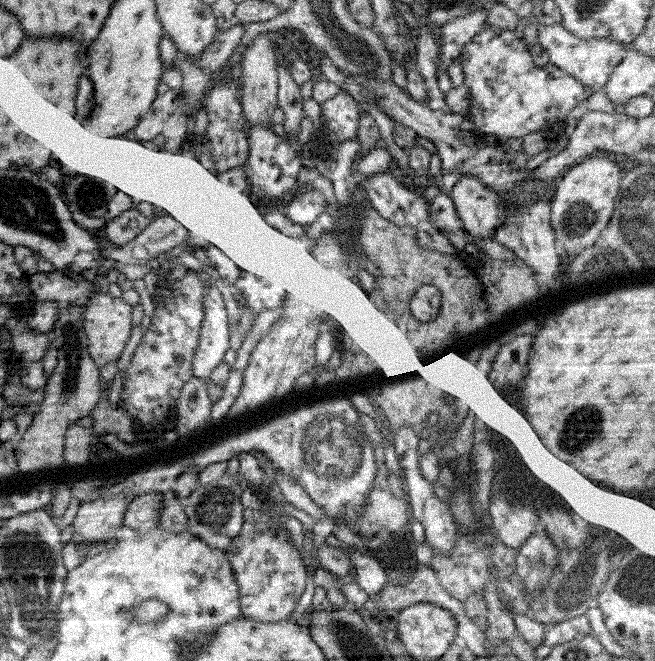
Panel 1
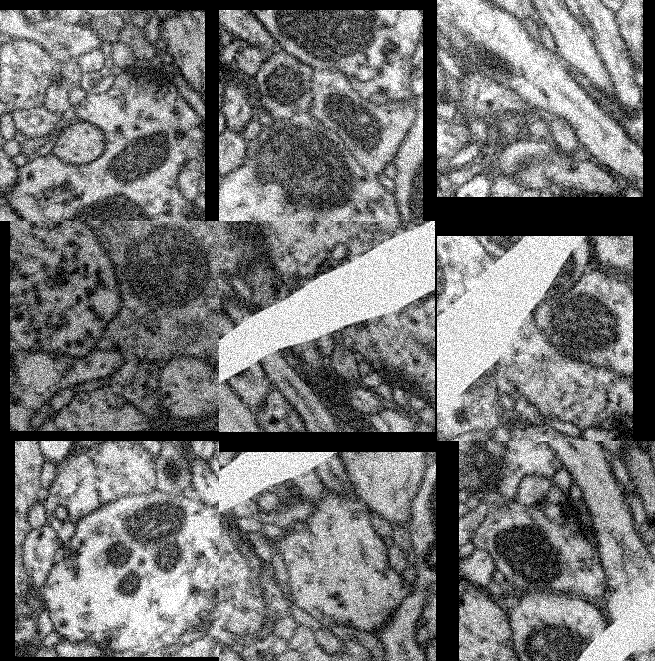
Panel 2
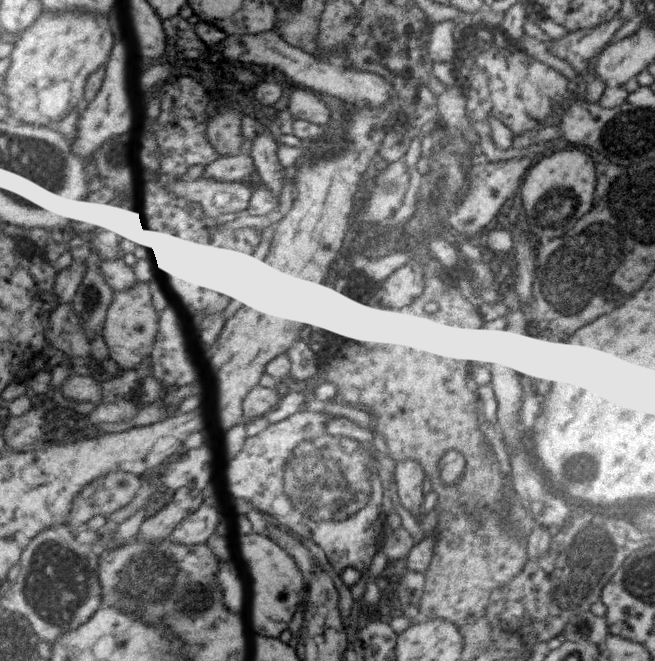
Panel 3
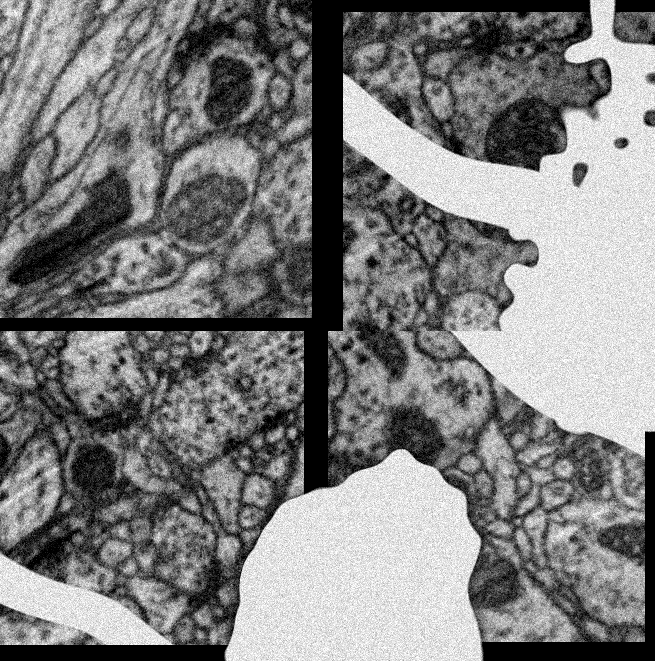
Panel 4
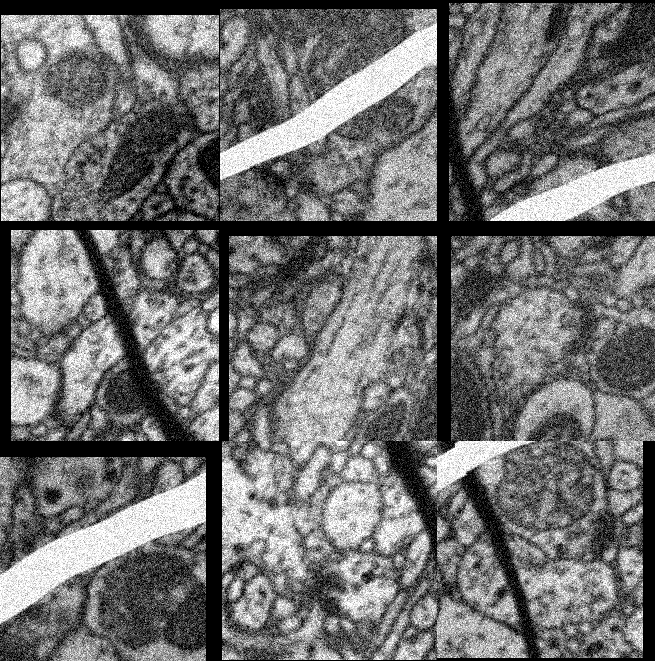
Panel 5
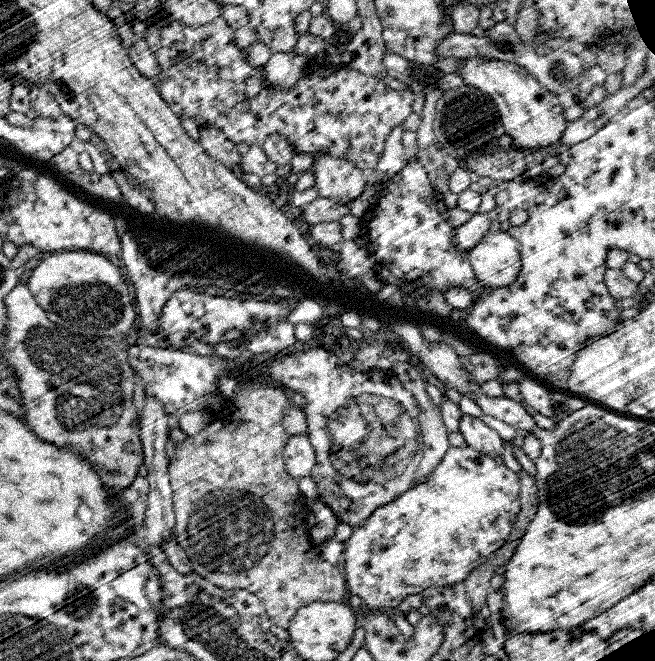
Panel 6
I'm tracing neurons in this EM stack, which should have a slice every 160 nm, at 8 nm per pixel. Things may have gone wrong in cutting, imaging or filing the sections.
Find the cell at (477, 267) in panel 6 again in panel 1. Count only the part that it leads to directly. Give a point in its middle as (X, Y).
(109, 320)

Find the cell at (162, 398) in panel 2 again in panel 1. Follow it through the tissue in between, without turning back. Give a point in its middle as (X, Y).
(426, 631)

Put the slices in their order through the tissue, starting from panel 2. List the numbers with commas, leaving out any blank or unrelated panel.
2, 4, 6, 5, 3, 1

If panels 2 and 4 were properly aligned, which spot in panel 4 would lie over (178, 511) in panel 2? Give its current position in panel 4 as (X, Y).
(590, 504)

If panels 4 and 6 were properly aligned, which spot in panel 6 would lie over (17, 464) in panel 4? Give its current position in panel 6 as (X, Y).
(540, 93)

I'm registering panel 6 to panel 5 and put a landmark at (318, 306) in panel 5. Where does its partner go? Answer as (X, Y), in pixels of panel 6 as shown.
(213, 125)

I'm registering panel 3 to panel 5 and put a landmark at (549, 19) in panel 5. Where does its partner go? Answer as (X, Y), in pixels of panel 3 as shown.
(332, 218)

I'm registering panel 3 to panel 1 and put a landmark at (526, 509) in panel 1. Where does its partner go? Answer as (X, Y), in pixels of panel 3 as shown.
(526, 526)

